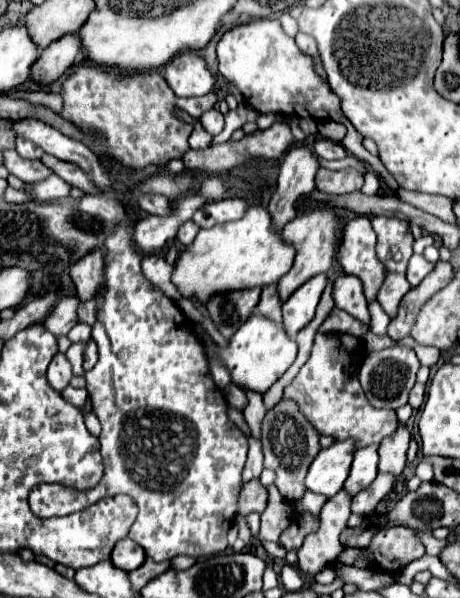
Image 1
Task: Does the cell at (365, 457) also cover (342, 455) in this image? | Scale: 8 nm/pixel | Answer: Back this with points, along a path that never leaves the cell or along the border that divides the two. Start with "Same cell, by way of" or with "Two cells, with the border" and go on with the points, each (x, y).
Two cells, with the border (343, 491), (343, 485), (346, 481), (346, 478), (348, 478), (349, 476), (349, 471), (352, 462), (354, 461), (354, 454), (357, 448)

